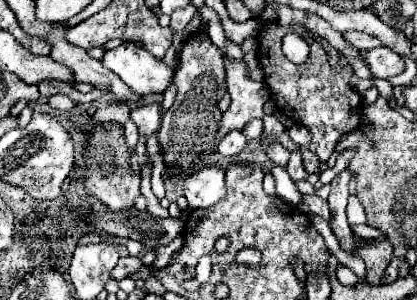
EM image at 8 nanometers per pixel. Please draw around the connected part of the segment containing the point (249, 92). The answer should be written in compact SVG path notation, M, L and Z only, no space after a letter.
M226 59L226 83L228 83L228 93L232 97L232 103L230 103L230 109L222 115L220 129L216 131L216 137L212 139L212 145L206 153L214 153L226 133L234 129L242 131L248 121L262 119L264 117L262 105L270 99L266 83L254 83L252 79L248 79L244 61Z

